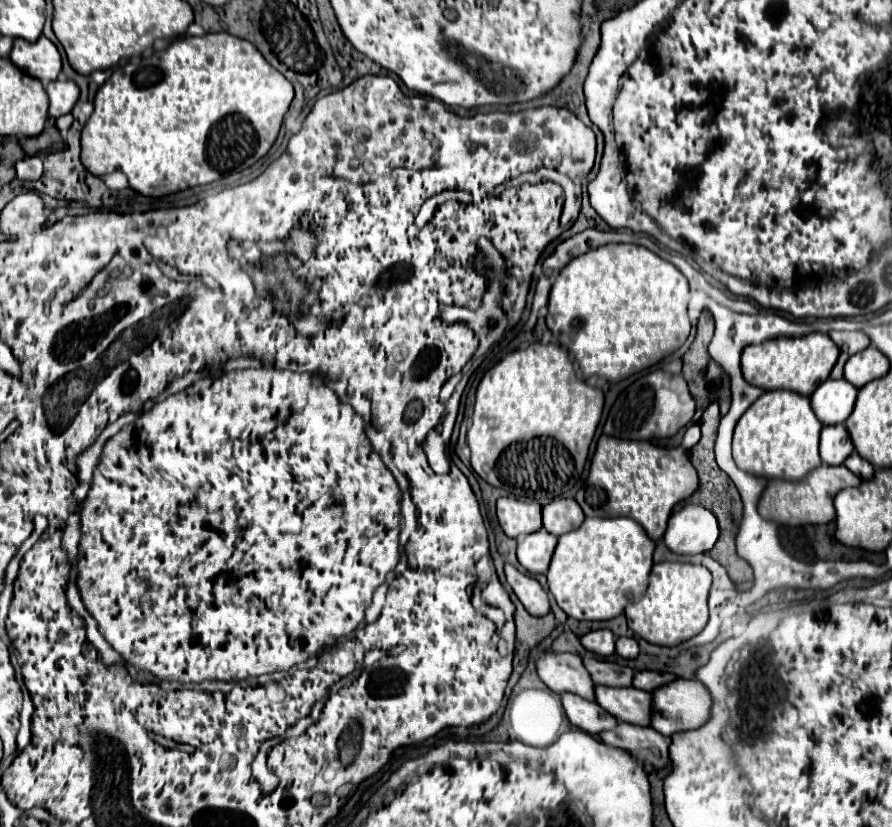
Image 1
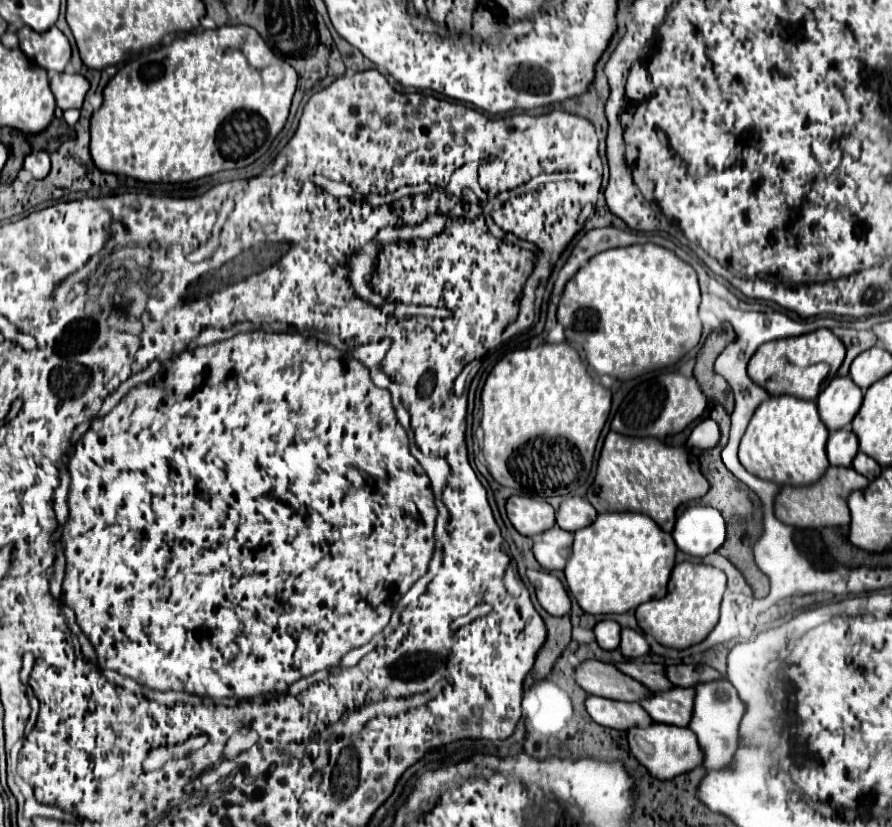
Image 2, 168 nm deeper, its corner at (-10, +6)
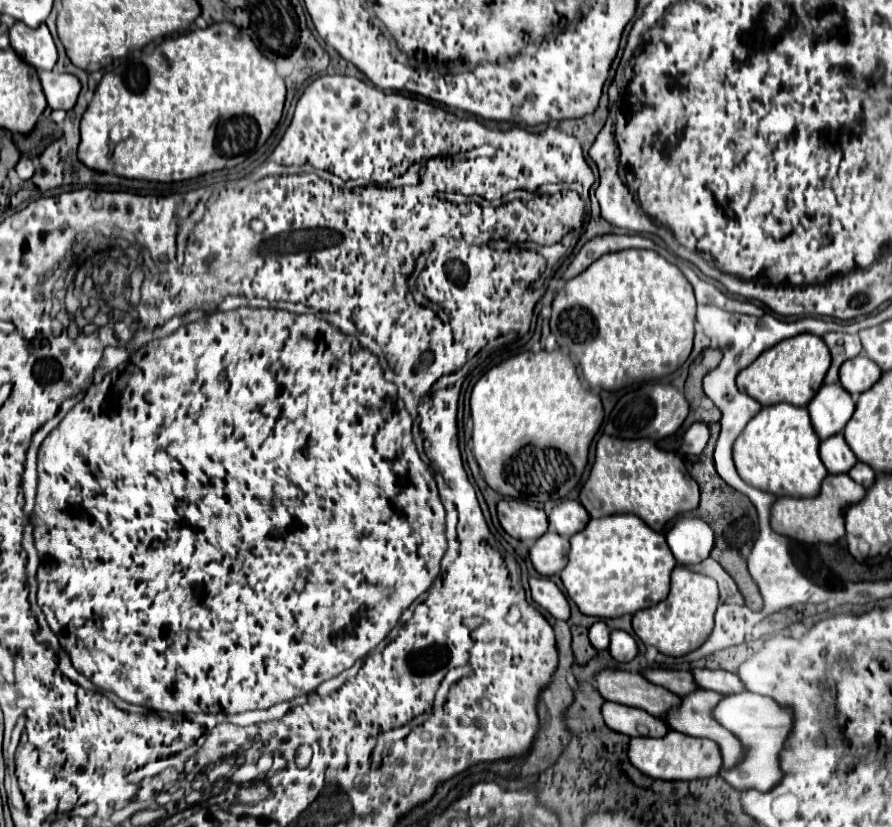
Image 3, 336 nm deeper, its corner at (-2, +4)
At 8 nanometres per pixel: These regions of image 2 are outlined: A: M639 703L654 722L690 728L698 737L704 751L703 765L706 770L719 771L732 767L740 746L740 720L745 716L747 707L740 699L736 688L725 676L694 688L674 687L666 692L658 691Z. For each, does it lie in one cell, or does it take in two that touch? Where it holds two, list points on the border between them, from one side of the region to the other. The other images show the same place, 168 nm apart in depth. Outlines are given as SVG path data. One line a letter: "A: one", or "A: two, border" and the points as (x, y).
A: two, border (694, 688), (692, 715), (687, 727)

